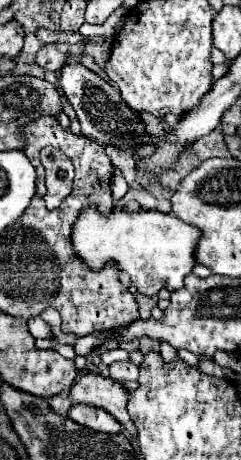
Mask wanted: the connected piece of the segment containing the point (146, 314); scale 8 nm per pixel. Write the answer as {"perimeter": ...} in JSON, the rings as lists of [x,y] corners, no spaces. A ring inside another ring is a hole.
{"perimeter":[[[136,295],[136,301],[140,305],[140,317],[142,319],[150,319],[150,311],[156,307],[158,303],[158,297],[144,297],[144,295]]]}

